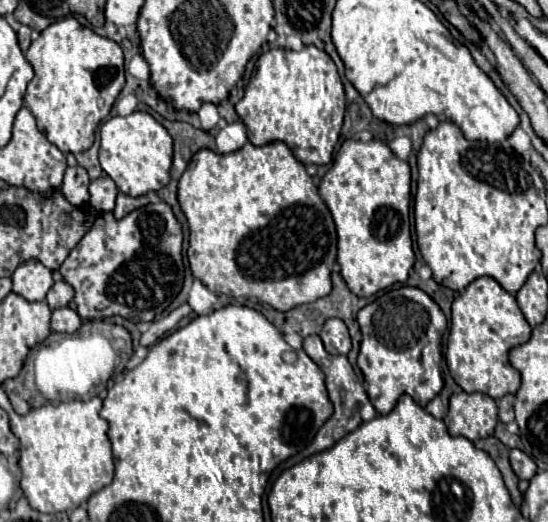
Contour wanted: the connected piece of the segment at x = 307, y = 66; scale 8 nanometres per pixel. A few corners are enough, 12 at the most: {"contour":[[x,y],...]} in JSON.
{"contour":[[275,48],[235,106],[253,146],[329,164],[345,90],[327,52]]}

